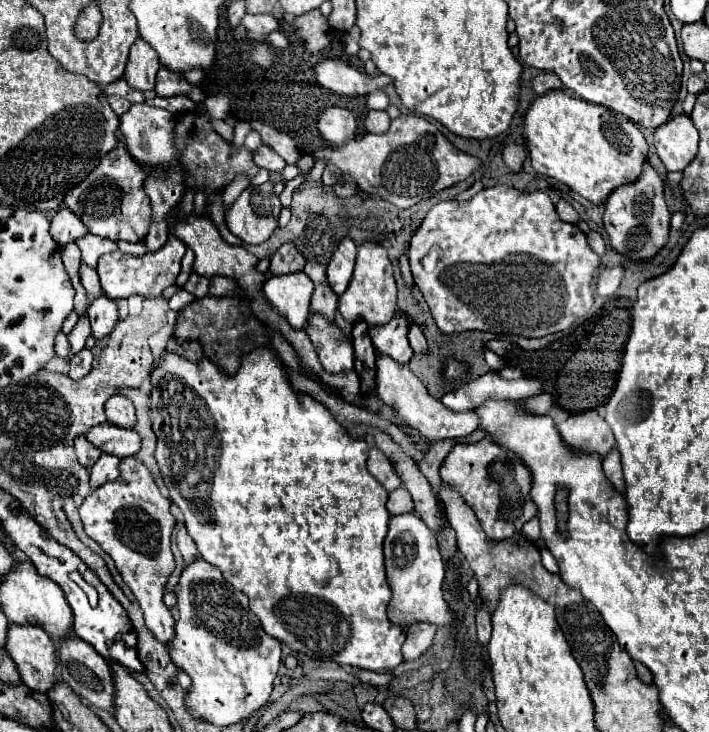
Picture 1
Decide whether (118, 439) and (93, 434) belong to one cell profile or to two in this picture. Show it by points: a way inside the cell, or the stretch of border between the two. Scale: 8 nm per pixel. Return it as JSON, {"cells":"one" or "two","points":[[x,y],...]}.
{"cells":"one","points":[[117,437]]}

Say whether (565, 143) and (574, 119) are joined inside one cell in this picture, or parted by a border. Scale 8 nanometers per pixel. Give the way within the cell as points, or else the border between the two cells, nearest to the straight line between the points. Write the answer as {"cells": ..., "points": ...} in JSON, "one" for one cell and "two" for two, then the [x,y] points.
{"cells":"one","points":[[563,130]]}

